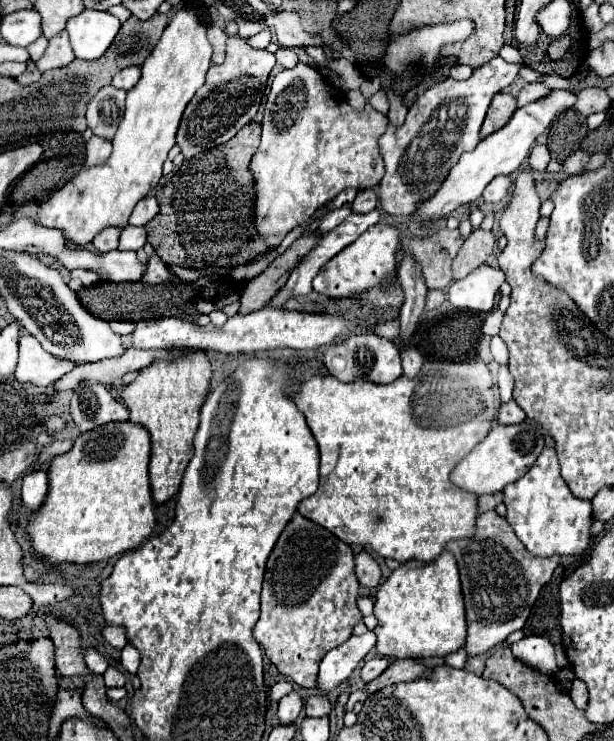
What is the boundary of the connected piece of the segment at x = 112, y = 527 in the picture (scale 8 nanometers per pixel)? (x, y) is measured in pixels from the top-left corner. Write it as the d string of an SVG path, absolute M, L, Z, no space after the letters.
M129 421L81 433L71 451L53 457L43 505L27 519L35 559L47 565L107 561L139 547L155 527L149 487L149 433Z

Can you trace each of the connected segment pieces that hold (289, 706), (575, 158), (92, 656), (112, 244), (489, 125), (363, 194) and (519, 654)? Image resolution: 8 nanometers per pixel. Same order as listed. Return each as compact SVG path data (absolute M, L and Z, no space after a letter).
M291 691L279 701L279 723L293 723L303 709L303 699L299 693Z
M577 151L577 153L573 153L573 155L563 163L563 165L565 165L563 173L567 173L567 175L577 175L577 173L583 171L583 167L585 167L587 161L589 161L589 155L583 153L583 151Z
M89 649L89 651L87 651L85 661L87 661L87 667L89 667L91 675L103 675L105 669L107 669L107 661L105 661L95 649Z
M111 227L111 229L103 229L99 235L95 235L93 239L93 247L97 253L107 253L107 251L113 251L117 249L117 243L119 243L119 229Z
M499 93L499 95L495 95L493 103L491 103L491 109L487 111L483 129L481 129L481 137L485 139L491 133L503 129L509 123L509 119L513 117L515 111L517 111L517 99L511 93Z
M373 189L359 191L357 197L355 197L355 201L353 201L353 205L351 205L353 213L369 213L375 207L377 207L377 195L375 195Z
M545 635L523 637L521 641L511 645L511 651L519 661L535 667L537 671L541 671L545 675L555 675L557 673L555 645Z

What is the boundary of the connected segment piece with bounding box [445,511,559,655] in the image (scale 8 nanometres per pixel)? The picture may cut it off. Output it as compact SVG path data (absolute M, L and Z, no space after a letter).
M495 511L477 517L475 535L471 539L479 541L449 541L445 549L455 555L461 575L469 621L465 649L469 655L479 655L503 643L513 631L525 625L541 587L551 579L559 565L559 555L539 557L527 551L527 575L519 575L519 561L525 557L525 545L517 539L507 519L499 517Z

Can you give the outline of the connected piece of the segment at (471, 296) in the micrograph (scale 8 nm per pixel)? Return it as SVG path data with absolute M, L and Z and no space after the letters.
M481 265L467 277L453 281L447 291L447 299L457 309L489 311L495 305L495 295L505 280L505 274L500 268Z

